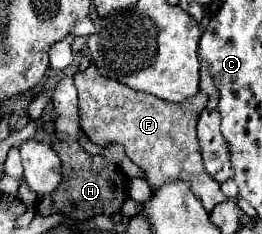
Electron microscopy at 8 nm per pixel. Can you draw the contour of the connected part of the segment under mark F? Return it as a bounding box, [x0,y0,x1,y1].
[73,64,227,212]

